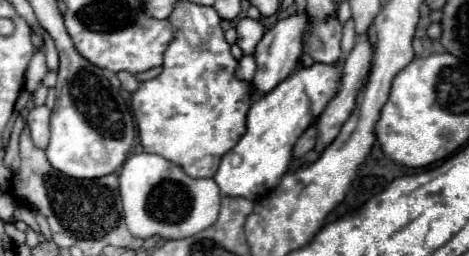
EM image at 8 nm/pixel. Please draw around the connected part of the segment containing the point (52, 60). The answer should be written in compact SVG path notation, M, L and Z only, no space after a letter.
M44 35L44 47L42 47L42 51L44 51L44 55L46 55L48 69L50 69L50 71L58 71L58 51L56 51L50 35Z

